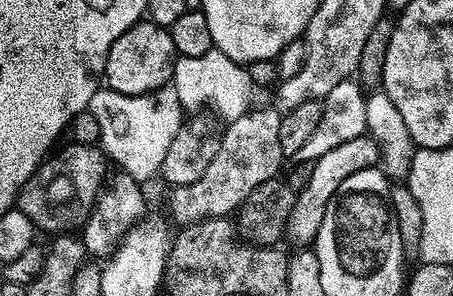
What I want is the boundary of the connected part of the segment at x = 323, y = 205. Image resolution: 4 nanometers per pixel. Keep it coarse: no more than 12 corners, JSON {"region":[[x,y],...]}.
{"region":[[368,133],[313,160],[287,228],[297,245],[316,240],[335,189],[380,164]]}

